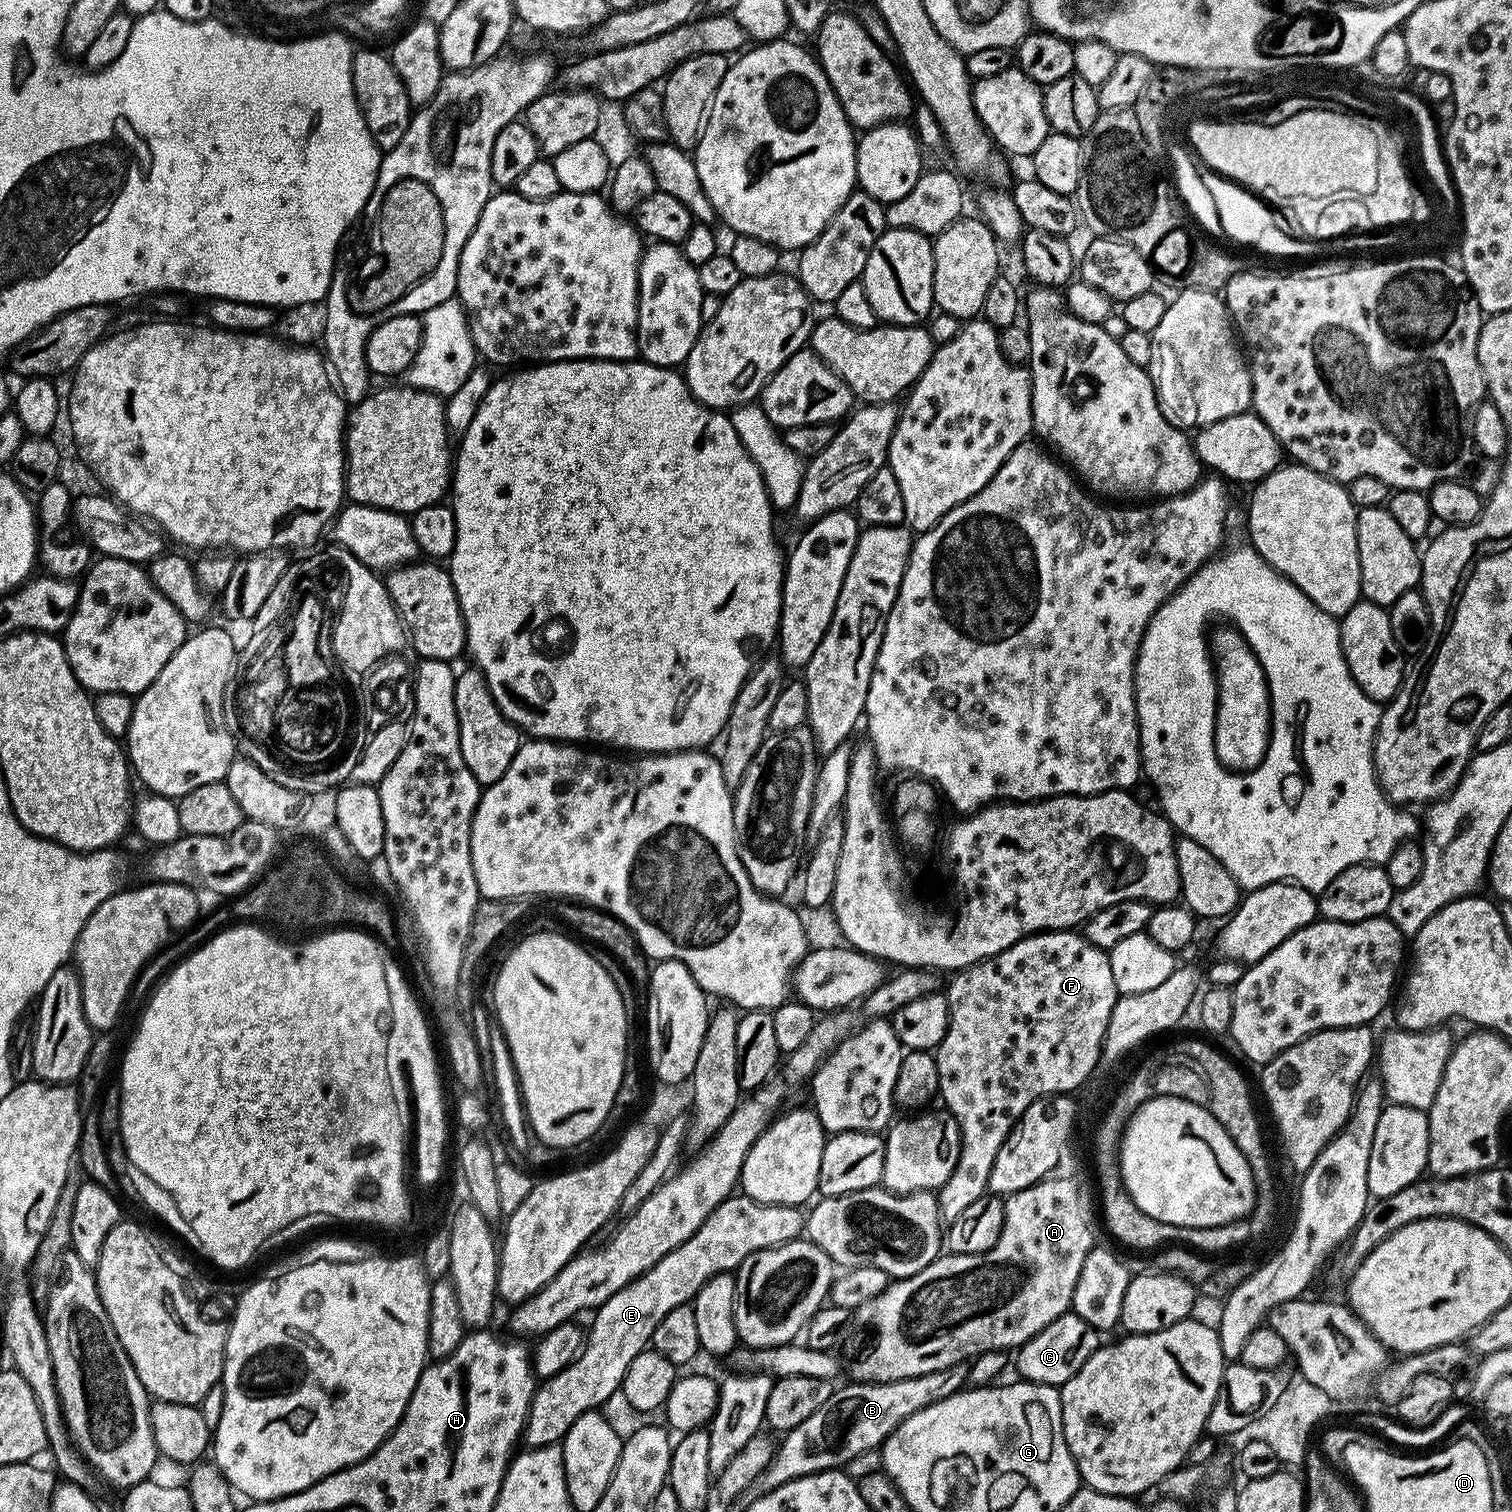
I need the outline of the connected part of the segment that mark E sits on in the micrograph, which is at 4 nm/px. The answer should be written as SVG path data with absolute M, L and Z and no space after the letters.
M733 1194L723 1200L708 1215L706 1222L702 1222L699 1230L682 1242L682 1246L670 1250L666 1258L595 1309L591 1317L592 1329L587 1329L580 1355L570 1362L570 1366L537 1387L524 1424L523 1443L528 1448L541 1448L563 1441L570 1426L574 1426L582 1414L599 1409L604 1406L600 1404L620 1392L630 1362L651 1345L658 1322L662 1322L670 1310L695 1300L698 1290L702 1290L710 1278L723 1272L735 1273L750 1254L797 1239L805 1228L806 1216L799 1207L759 1204L743 1194Z

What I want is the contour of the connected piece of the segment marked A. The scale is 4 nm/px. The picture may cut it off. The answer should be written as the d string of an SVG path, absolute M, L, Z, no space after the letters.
M1075 1179L1068 1181L1040 1180L1037 1184L1028 1189L1018 1190L1017 1193L1009 1195L1004 1203L1004 1224L1001 1226L1001 1233L998 1234L997 1244L992 1249L984 1253L962 1253L960 1255L941 1254L937 1256L930 1266L918 1270L918 1274L893 1279L878 1294L878 1298L870 1298L870 1302L862 1302L851 1313L850 1329L852 1333L848 1336L848 1364L846 1360L846 1372L849 1372L851 1379L856 1382L890 1383L900 1379L914 1379L919 1375L932 1374L943 1368L952 1366L956 1362L962 1362L969 1358L975 1358L982 1352L994 1352L997 1350L1016 1350L1038 1330L1050 1326L1054 1318L1058 1318L1063 1312L1069 1311L1074 1298L1074 1288L1078 1286L1078 1274L1082 1274L1082 1262L1092 1253L1094 1241L1092 1241L1092 1228L1088 1225L1088 1212L1084 1209L1084 1200L1080 1197L1080 1192L1076 1189Z

